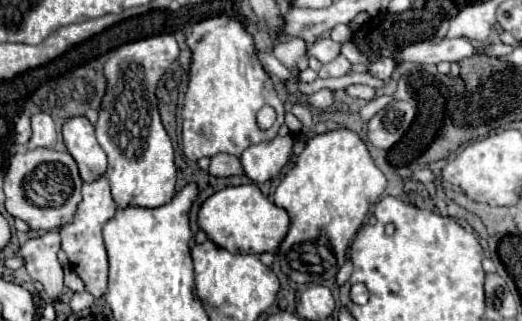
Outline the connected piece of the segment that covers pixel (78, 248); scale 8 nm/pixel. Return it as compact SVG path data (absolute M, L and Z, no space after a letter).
M100 177L94 183L84 183L82 187L82 201L76 207L74 219L60 227L62 235L62 249L66 251L72 269L78 273L78 277L84 281L86 291L94 295L96 299L106 293L106 277L108 277L108 257L102 243L102 227L114 217L116 203L110 193L110 185L106 177Z

